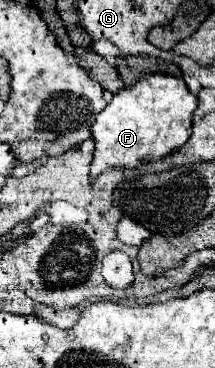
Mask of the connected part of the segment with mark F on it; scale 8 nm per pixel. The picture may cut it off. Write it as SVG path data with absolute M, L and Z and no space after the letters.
M146 74L130 90L114 94L90 128L96 144L94 160L90 164L90 182L94 184L96 176L106 168L136 168L138 162L156 162L182 148L192 134L192 114L196 104L198 100L188 90L186 82L166 74Z

